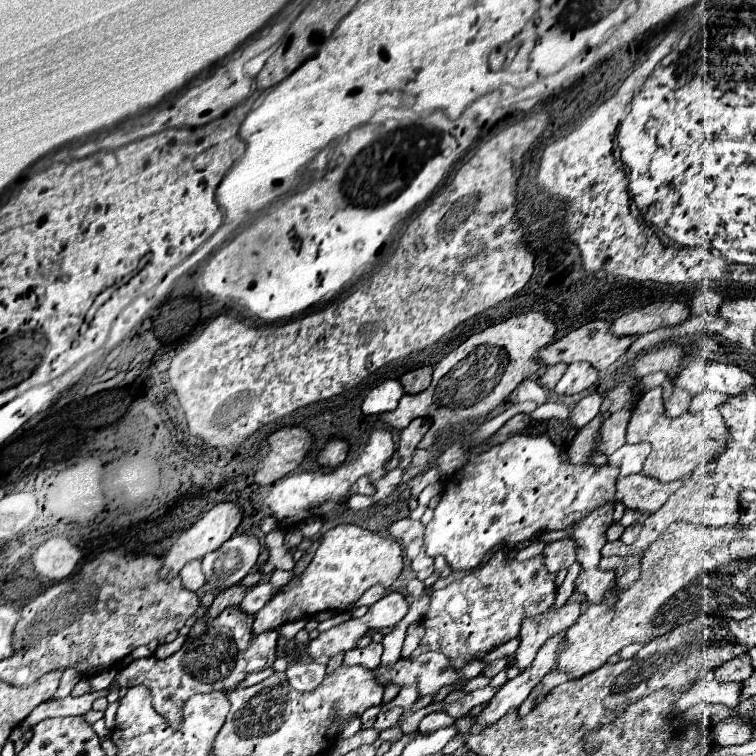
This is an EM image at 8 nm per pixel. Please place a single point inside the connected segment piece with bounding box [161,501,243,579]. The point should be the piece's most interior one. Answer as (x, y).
(217, 525)

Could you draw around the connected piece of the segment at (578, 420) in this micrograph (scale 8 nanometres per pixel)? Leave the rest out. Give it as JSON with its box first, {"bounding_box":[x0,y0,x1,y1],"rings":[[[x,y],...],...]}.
{"bounding_box":[571,391,603,427],"rings":[[[593,391],[593,393],[589,393],[589,395],[585,395],[583,399],[579,399],[577,403],[575,403],[575,407],[571,409],[571,423],[575,425],[575,427],[585,427],[597,413],[599,413],[599,407],[601,407],[601,403],[603,403],[603,397],[597,393],[597,391]]]}

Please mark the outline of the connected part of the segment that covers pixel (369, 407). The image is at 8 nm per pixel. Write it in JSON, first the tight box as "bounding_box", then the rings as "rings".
{"bounding_box":[361,379,403,415],"rings":[[[385,379],[381,385],[373,387],[365,397],[361,409],[365,415],[379,415],[385,411],[393,411],[403,397],[403,387],[395,379]]]}

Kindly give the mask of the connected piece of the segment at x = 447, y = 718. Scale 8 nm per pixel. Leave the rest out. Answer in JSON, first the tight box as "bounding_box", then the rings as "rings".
{"bounding_box":[419,711,455,733],"rings":[[[435,711],[435,713],[429,713],[427,717],[423,717],[423,721],[419,723],[419,733],[433,733],[433,731],[453,725],[453,723],[455,723],[455,719],[449,713]]]}

